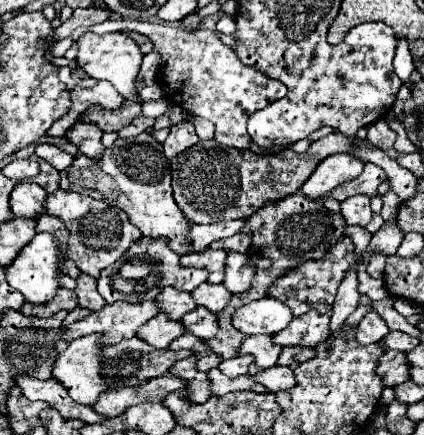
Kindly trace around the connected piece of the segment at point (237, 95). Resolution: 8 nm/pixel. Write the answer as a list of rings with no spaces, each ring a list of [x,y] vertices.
[[[111,19],[111,21],[89,27],[78,27],[72,33],[72,39],[77,41],[81,35],[89,31],[104,35],[113,31],[125,31],[125,29],[141,33],[151,39],[153,51],[161,55],[159,79],[161,79],[165,97],[167,99],[171,97],[173,103],[181,105],[187,113],[213,121],[217,127],[215,141],[221,145],[247,149],[251,141],[247,135],[247,117],[255,113],[257,109],[263,109],[287,95],[287,87],[283,83],[277,83],[275,79],[261,75],[253,67],[245,67],[237,59],[235,51],[223,45],[217,39],[215,31],[209,31],[209,29],[187,31],[181,25],[171,25],[171,23],[147,23],[147,21],[129,21],[129,19],[113,21]]]

